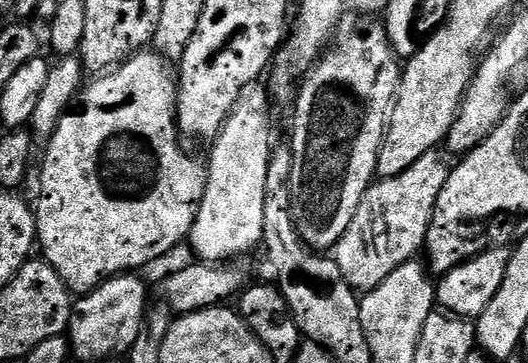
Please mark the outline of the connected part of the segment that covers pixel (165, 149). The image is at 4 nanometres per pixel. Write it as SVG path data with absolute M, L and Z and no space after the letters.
M139 50L117 66L95 75L94 81L91 84L89 81L79 91L72 110L67 111L66 115L60 118L54 133L51 134L49 140L45 141L46 153L42 156L42 173L38 176L38 204L33 205L34 221L38 231L36 244L40 249L41 259L47 260L52 266L52 270L56 270L56 274L60 274L60 278L66 283L71 293L85 294L97 288L103 280L111 276L126 274L131 270L142 270L138 268L144 267L149 260L156 259L161 252L176 247L181 240L183 243L190 235L190 228L194 224L194 213L206 189L207 165L203 161L201 164L200 161L193 160L182 149L181 142L183 143L183 141L180 139L176 119L176 80L171 69L170 72L166 69L166 64L167 61L157 52Z

